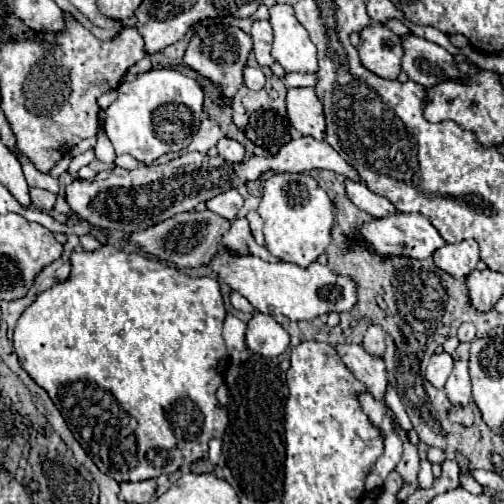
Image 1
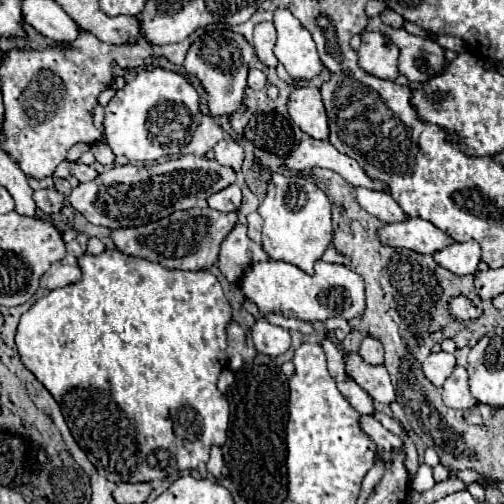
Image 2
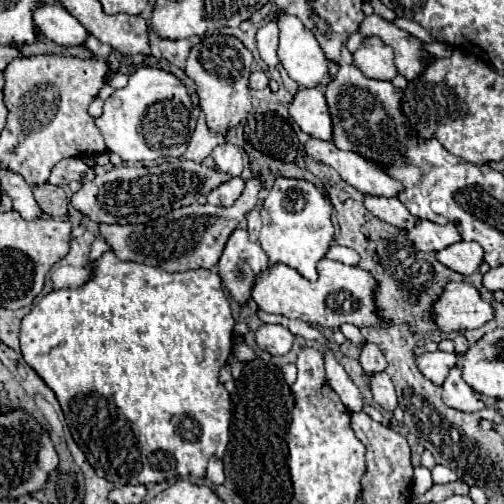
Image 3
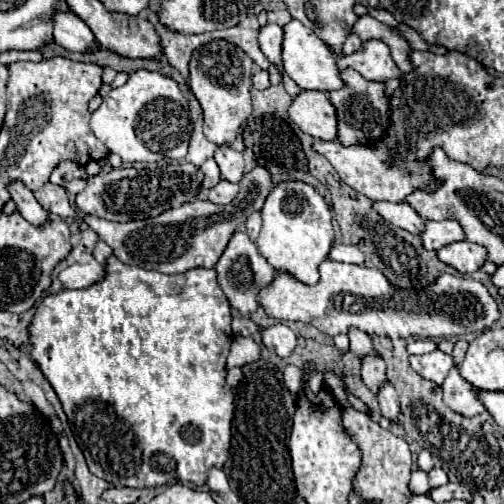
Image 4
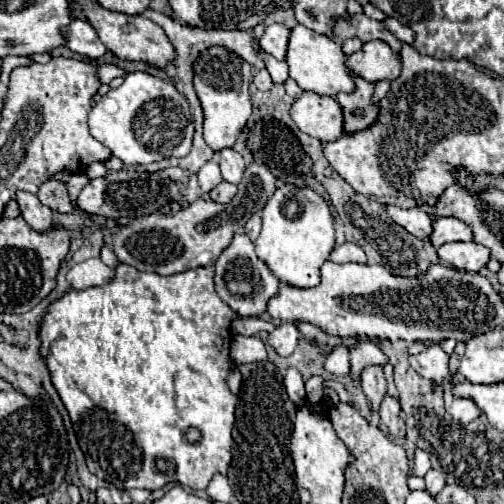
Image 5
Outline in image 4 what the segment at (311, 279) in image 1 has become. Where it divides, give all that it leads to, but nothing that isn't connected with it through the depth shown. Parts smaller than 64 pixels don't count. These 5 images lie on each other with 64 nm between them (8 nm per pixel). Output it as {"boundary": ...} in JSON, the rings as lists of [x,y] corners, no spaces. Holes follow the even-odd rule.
{"boundary":[[[324,260],[320,264],[320,282],[316,286],[300,284],[296,278],[288,276],[286,272],[276,272],[274,282],[260,292],[260,304],[268,316],[280,322],[294,322],[302,320],[316,326],[320,332],[328,336],[346,334],[350,328],[358,328],[370,336],[388,336],[388,338],[450,338],[450,336],[464,336],[472,332],[484,332],[500,318],[500,308],[496,300],[490,296],[488,288],[474,278],[468,276],[454,276],[454,274],[438,274],[436,280],[420,290],[414,288],[398,288],[378,270],[358,264],[344,264],[334,260]]]}

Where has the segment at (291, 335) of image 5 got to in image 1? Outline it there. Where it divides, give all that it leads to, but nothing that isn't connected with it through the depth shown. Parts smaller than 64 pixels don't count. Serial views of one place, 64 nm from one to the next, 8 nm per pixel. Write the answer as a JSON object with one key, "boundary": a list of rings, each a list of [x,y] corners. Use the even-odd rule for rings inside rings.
{"boundary":[[[258,312],[248,322],[246,344],[252,352],[274,358],[286,352],[286,348],[290,346],[290,336],[270,314]]]}

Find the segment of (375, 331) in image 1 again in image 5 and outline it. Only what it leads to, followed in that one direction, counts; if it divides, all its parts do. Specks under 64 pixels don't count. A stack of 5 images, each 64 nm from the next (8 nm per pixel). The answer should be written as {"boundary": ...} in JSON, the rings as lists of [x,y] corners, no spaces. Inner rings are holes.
{"boundary":[[[370,366],[362,372],[362,378],[360,378],[360,384],[362,384],[362,390],[364,390],[364,396],[368,400],[368,406],[372,412],[378,412],[380,410],[380,402],[384,400],[386,396],[386,378],[382,374],[382,368],[380,366]]]}

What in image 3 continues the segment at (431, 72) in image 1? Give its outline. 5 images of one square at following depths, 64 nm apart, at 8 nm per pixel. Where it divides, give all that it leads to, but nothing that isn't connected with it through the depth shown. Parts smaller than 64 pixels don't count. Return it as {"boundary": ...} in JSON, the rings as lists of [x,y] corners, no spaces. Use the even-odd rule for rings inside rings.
{"boundary":[[[376,14],[366,16],[362,20],[358,32],[362,36],[376,36],[384,44],[392,46],[396,68],[408,80],[420,76],[420,72],[424,70],[424,60],[430,58],[430,54],[422,50],[422,42],[418,38],[410,36],[408,32],[396,28],[394,24],[386,22],[384,18],[380,18]]]}

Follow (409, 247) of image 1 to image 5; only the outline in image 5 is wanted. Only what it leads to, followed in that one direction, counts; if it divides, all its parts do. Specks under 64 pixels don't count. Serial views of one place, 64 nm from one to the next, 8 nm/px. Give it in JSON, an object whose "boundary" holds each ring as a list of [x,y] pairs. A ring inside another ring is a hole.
{"boundary":[[[456,216],[438,218],[438,220],[434,222],[434,232],[432,232],[432,236],[430,236],[432,246],[440,248],[442,244],[454,242],[454,240],[460,240],[460,242],[470,242],[470,240],[474,240],[474,234],[472,234],[470,226],[468,226],[466,222],[462,222],[460,218],[456,218]]]}

